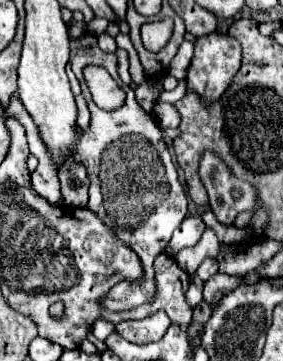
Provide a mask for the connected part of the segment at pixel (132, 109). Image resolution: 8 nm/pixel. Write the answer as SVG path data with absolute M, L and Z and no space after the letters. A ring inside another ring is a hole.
M85 32L81 34L79 38L71 38L71 54L69 54L69 62L71 62L71 70L77 74L79 82L81 82L81 90L83 90L83 96L87 100L87 106L89 106L89 112L91 112L91 124L89 124L89 130L79 138L77 142L77 156L79 160L83 162L83 166L87 168L87 176L91 180L91 186L89 186L89 202L87 202L87 208L91 212L97 212L97 216L101 216L101 222L109 228L115 230L115 234L139 256L141 260L141 266L143 266L143 276L135 282L122 281L116 284L107 295L107 298L103 300L103 305L109 305L111 308L133 308L133 306L139 306L143 302L149 302L153 300L155 296L155 272L153 272L153 260L165 252L169 240L171 240L171 234L173 230L183 222L185 214L187 214L187 196L185 196L185 190L179 182L179 174L177 174L177 168L171 160L171 154L167 150L167 144L163 142L163 134L155 122L155 118L151 114L147 114L135 100L135 92L123 84L117 76L117 58L115 54L107 54L103 52L99 46L97 46L97 36L91 34L91 32ZM87 64L97 64L97 66L103 66L109 70L109 74L119 82L123 84L123 90L127 92L127 102L123 104L123 108L117 108L113 112L105 112L101 108L97 108L89 96L89 90L85 86L85 80L83 80L83 68Z

